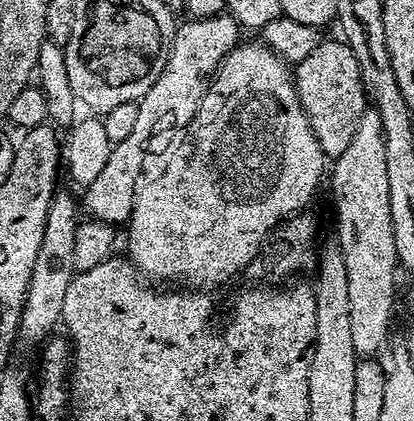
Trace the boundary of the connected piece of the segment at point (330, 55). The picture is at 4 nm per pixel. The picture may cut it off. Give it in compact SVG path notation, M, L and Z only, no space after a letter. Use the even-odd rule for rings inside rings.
M323 39L316 50L312 50L312 54L308 54L308 58L304 58L304 62L296 65L293 74L294 88L298 92L300 106L304 106L304 114L316 134L316 142L320 142L320 150L327 158L336 158L340 154L344 154L348 142L352 142L352 134L356 134L360 114L364 114L364 110L368 106L366 89L362 87L360 78L360 66L356 62L352 50L341 39Z

